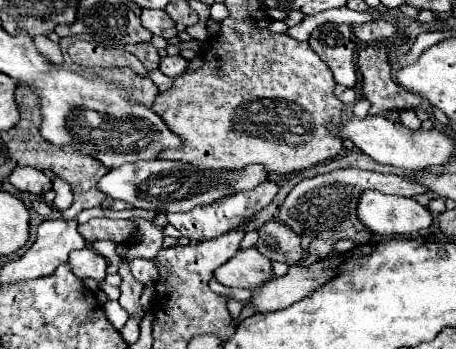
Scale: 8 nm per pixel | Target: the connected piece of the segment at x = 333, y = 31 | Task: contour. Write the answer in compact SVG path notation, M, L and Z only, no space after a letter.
M324 23L316 27L310 35L310 47L320 55L320 59L332 69L336 83L346 87L356 85L356 37L352 25Z

